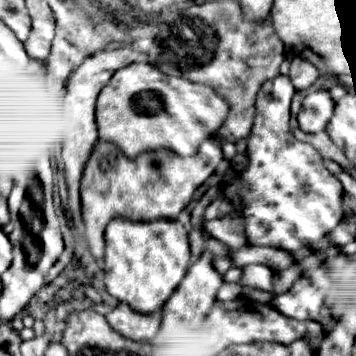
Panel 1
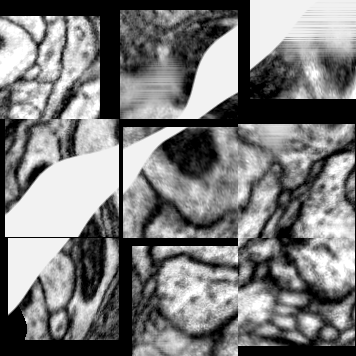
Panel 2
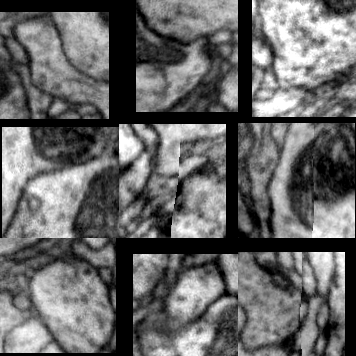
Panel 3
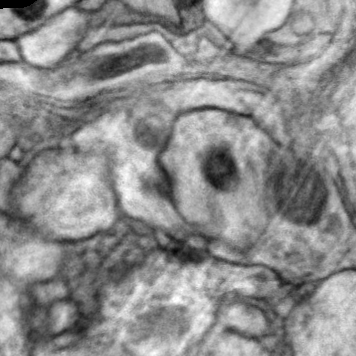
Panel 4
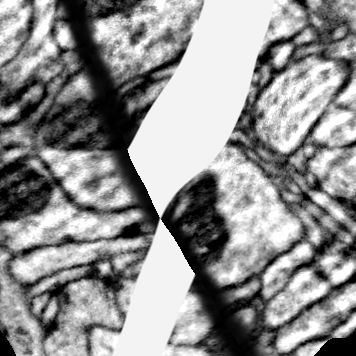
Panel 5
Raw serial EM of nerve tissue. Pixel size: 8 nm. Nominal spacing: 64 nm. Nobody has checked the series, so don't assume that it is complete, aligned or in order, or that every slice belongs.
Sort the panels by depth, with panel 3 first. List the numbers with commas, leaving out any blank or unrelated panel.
3, 5, 4, 1, 2

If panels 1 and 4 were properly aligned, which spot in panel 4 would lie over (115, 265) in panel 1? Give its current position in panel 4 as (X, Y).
(66, 158)

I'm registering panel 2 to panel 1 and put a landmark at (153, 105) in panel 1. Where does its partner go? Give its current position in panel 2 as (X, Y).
(204, 151)

